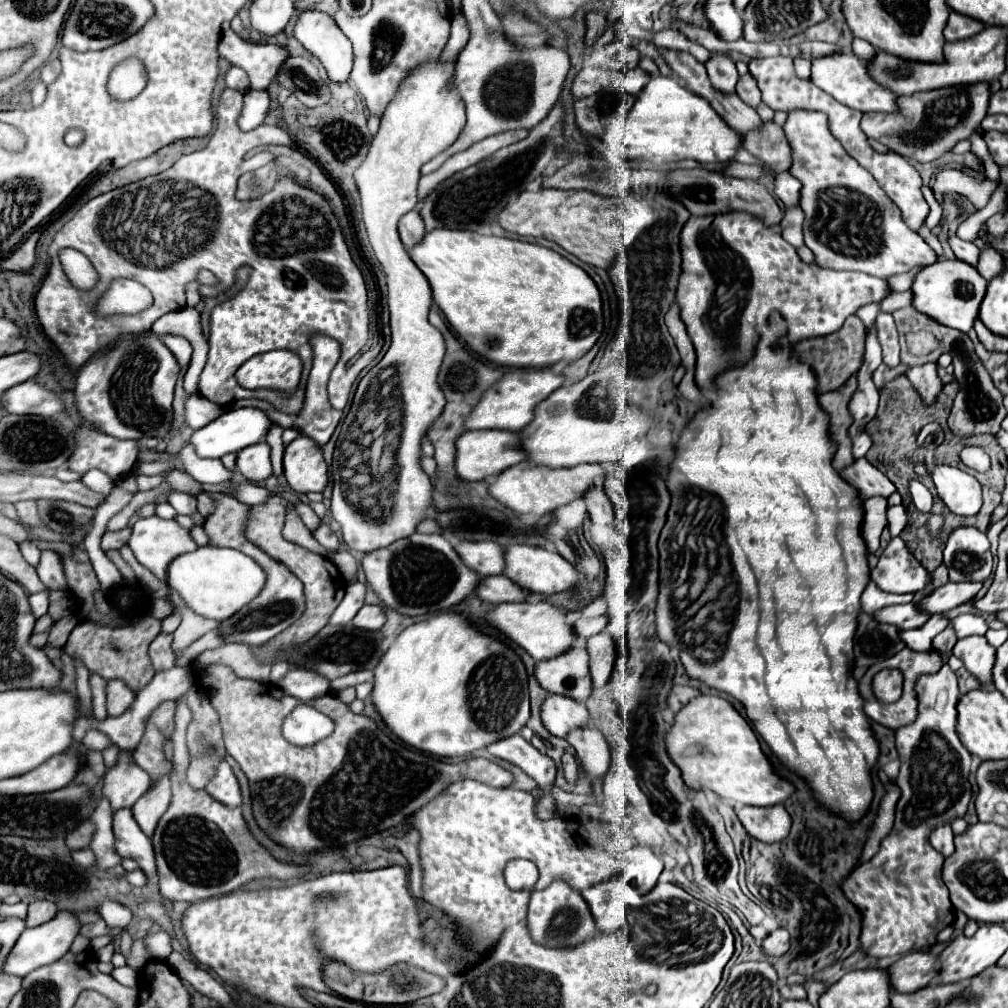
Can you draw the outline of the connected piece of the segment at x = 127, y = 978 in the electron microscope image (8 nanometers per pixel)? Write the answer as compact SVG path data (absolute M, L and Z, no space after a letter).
M128 965L116 967L116 969L112 971L112 977L114 977L118 983L126 985L126 987L136 987L136 985L138 985L138 973L136 973L134 969L130 969Z

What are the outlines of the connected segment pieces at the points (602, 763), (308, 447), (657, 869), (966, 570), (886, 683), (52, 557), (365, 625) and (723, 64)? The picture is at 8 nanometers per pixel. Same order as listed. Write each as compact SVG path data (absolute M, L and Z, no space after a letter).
M586 725L586 729L574 729L574 733L566 737L566 741L576 749L582 769L588 773L592 781L602 777L608 771L610 749L604 735L596 727Z
M300 435L284 451L284 477L298 493L324 491L328 483L328 465L322 457L320 445Z
M632 847L626 853L622 873L626 881L640 893L646 895L662 873L662 861L648 847Z
M976 527L956 529L944 549L944 565L950 571L950 581L984 583L992 573L992 553L988 537Z
M883 669L872 679L872 691L878 701L894 703L902 695L903 676L899 669Z
M42 551L40 565L38 565L38 575L40 575L40 581L46 585L46 589L66 591L66 577L64 577L64 569L62 569L58 553Z
M364 605L352 619L352 625L366 631L378 631L386 623L386 613L380 605Z
M710 53L710 59L704 65L708 69L710 83L714 89L734 93L734 85L738 81L738 69L728 53Z

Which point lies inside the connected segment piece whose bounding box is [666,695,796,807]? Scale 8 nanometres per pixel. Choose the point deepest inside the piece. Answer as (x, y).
(714, 746)

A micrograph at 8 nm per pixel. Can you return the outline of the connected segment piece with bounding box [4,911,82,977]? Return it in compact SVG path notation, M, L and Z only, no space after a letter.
M58 911L56 917L50 919L48 923L32 927L32 929L26 929L20 935L20 939L16 941L12 953L8 955L4 971L12 973L12 975L18 975L18 977L24 977L24 975L28 975L30 971L34 971L38 967L44 967L44 965L50 965L50 963L58 961L60 957L64 957L68 953L68 949L70 949L74 937L78 935L80 927L82 925L80 925L80 921L76 919L74 913L70 913L70 911Z

